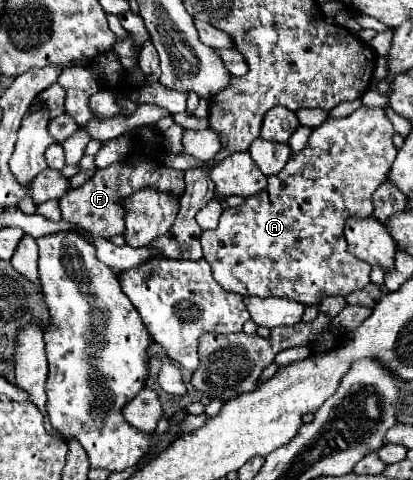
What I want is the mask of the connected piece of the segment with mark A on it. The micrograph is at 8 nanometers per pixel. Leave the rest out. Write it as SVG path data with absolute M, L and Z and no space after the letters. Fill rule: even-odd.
M360 107L344 119L326 121L312 131L304 151L292 155L280 173L268 177L264 191L256 193L256 197L248 197L240 207L224 209L218 227L214 231L202 231L200 237L204 259L210 263L212 275L220 287L242 295L285 297L304 305L318 305L324 297L348 295L366 287L372 267L348 253L342 231L350 215L368 217L372 213L372 193L380 181L388 177L396 157L392 133L392 123L386 119L382 107Z

